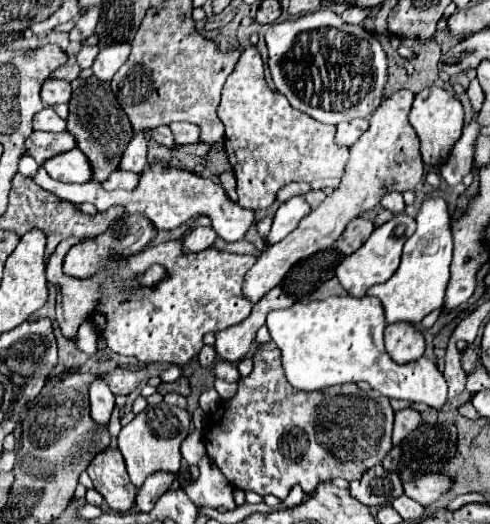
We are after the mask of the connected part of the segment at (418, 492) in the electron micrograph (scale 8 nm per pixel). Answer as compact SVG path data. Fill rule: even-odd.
M426 473L418 479L404 483L404 493L424 507L438 501L450 489L452 489L452 479L446 473Z

